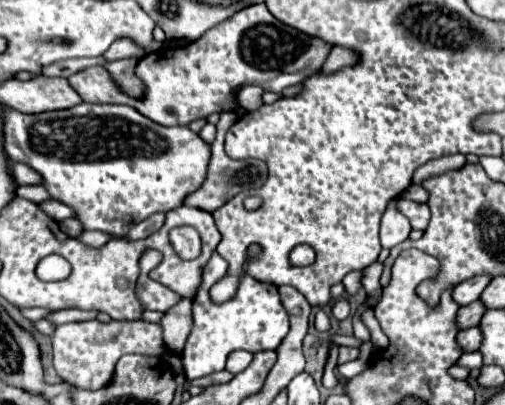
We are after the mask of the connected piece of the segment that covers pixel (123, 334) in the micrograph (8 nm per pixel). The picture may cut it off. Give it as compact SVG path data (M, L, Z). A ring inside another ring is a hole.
M80 321L56 327L52 335L54 343L54 369L62 381L82 387L100 389L110 383L116 361L126 353L138 353L146 357L160 357L166 347L162 341L162 329L158 323L146 321Z

